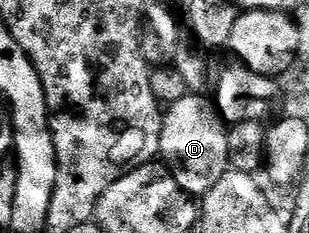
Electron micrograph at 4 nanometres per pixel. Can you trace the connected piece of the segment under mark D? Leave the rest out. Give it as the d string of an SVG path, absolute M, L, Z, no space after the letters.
M191 92L185 94L182 100L171 103L163 119L159 153L163 165L188 194L203 196L229 169L229 127L209 99L207 102L204 96Z

